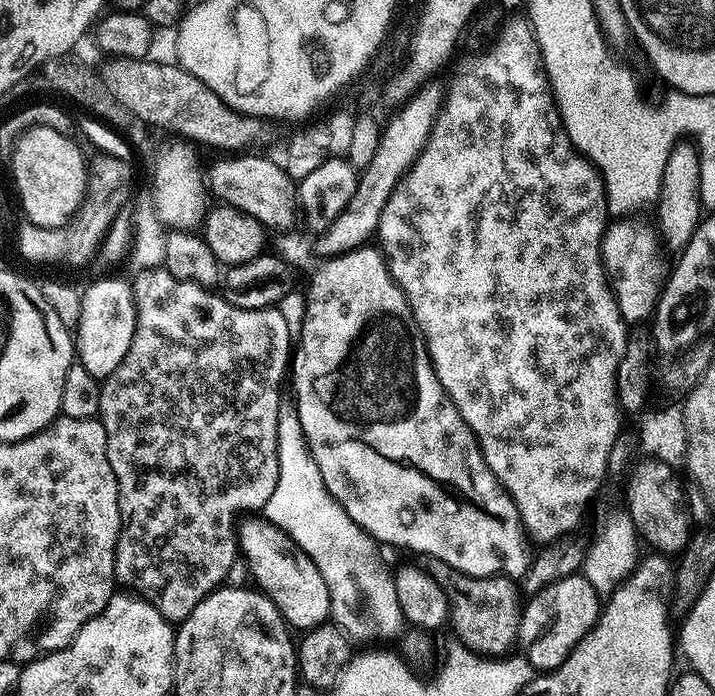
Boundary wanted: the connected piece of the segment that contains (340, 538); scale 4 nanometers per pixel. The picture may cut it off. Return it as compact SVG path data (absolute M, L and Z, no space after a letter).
M292 406L281 407L278 418L278 474L280 477L274 486L274 494L270 494L266 506L262 509L263 515L285 532L297 549L312 559L314 566L318 566L330 590L331 619L337 620L344 608L364 608L364 612L396 612L396 608L388 608L388 604L398 604L398 600L392 600L396 585L393 577L390 574L388 577L376 557L377 541L363 528L359 528L350 518L350 514L346 514L344 507L330 494L330 490L326 490L326 482L322 482L322 474L308 450L308 439L302 434L302 422Z

